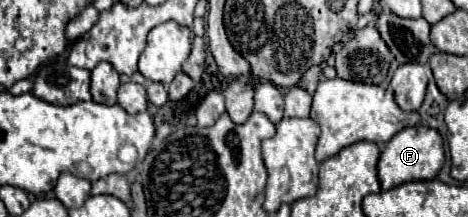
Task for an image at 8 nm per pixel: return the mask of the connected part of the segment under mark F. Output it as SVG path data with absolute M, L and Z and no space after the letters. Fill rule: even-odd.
M415 125L415 127L405 127L399 131L391 141L385 143L381 157L379 157L379 181L381 189L389 191L401 183L409 181L427 181L435 179L439 169L445 163L445 153L443 153L443 139L435 129L429 129L425 125Z

